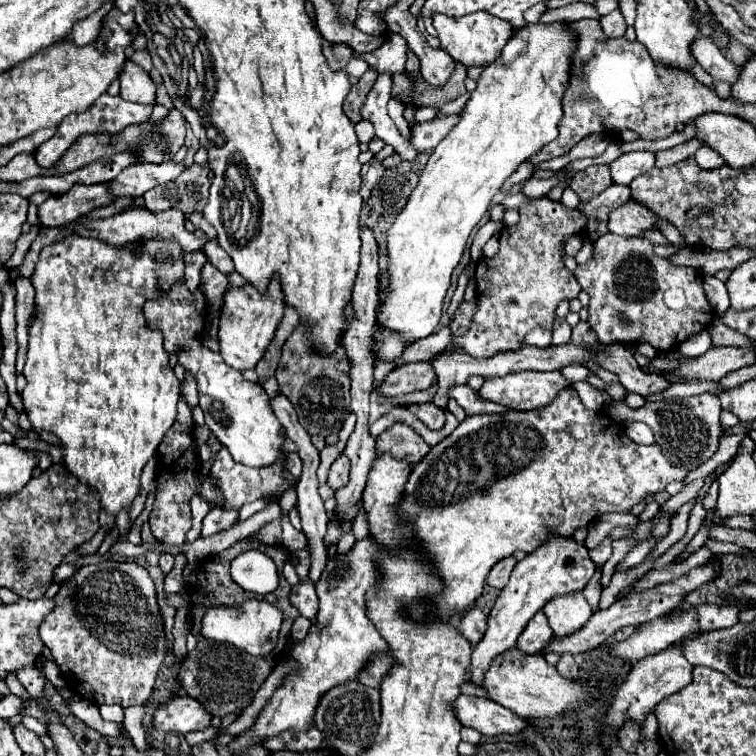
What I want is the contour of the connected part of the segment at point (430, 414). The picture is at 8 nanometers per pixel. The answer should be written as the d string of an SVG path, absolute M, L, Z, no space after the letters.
M423 403L423 405L411 405L411 411L429 427L429 429L441 429L445 425L445 413L433 403Z

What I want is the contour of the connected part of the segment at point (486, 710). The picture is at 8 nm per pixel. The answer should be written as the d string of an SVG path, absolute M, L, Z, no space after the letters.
M459 695L455 701L455 711L461 725L473 727L485 735L519 733L525 727L525 721L521 717L511 713L503 705L483 697Z

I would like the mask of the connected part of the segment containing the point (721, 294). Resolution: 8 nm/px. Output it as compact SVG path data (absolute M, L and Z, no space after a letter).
M705 277L705 293L709 297L709 303L715 311L727 311L729 309L729 295L725 289L725 283L717 277Z

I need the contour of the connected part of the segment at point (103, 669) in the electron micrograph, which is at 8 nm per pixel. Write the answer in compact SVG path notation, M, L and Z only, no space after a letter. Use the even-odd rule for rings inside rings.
M101 561L85 565L71 579L61 583L53 601L55 607L39 625L39 635L57 661L67 685L93 705L143 705L151 697L159 665L167 651L155 585L147 569L131 561Z

